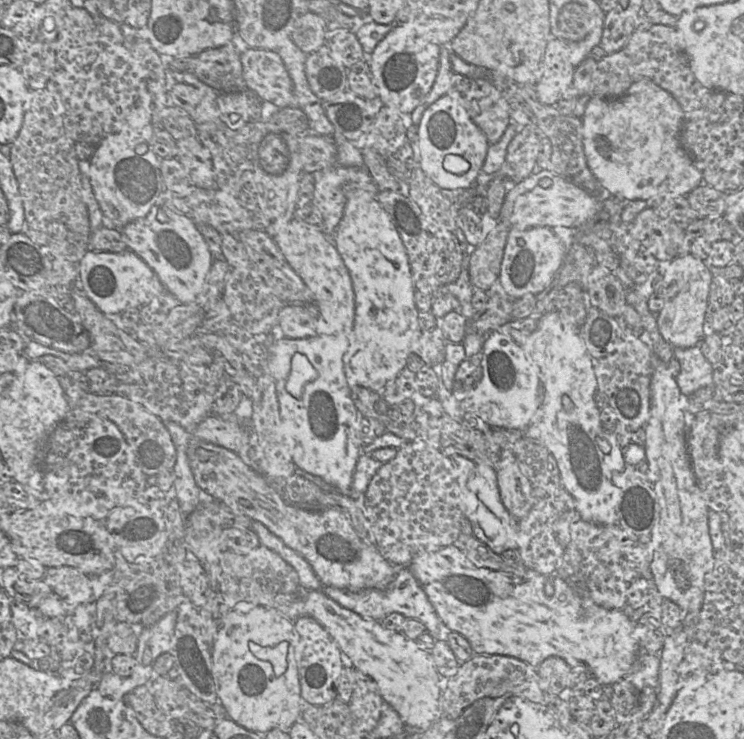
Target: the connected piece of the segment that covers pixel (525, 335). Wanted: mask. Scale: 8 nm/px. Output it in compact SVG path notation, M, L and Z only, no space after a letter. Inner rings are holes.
M550 311L548 313L544 313L539 318L537 327L534 331L520 331L519 329L511 326L511 320L500 326L496 331L504 334L505 336L510 336L512 341L514 341L517 345L523 346L523 349L530 356L530 360L533 362L533 370L537 373L538 384L540 381L544 387L544 400L538 407L530 424L522 430L523 436L538 441L544 445L554 456L559 468L562 485L573 497L576 508L584 521L595 523L597 525L615 525L616 515L613 511L613 492L615 492L615 487L620 487L617 487L613 484L613 476L620 475L623 472L625 466L625 454L621 447L618 445L618 441L615 435L611 431L607 430L601 422L600 409L597 407L594 399L595 393L598 391L597 380L593 371L592 362L587 354L584 341L580 337L579 327L580 326L577 326L571 322L567 322L562 316L560 316L557 311ZM563 395L568 395L573 402L573 409L569 412L566 412L562 406Z

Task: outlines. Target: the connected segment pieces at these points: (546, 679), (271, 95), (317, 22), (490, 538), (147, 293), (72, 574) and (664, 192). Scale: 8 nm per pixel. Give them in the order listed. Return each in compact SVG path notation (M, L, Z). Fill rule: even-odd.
M549 657L537 669L543 690L549 696L558 696L572 685L573 669L560 657Z
M245 47L240 61L248 90L278 107L297 107L291 78L276 52Z
M313 12L301 15L294 23L290 38L304 53L310 54L324 44L325 21Z
M459 454L447 456L450 457L452 464L450 465L451 478L456 481L460 487L462 512L472 525L473 535L497 554L502 554L508 549L517 549L516 533L513 531L513 529L516 528L516 519L510 515L501 501L496 469L489 465L478 464Z
M88 250L79 262L79 273L87 296L104 314L140 309L155 297L169 293L157 274L131 250L120 253Z
M72 566L48 568L43 581L52 592L70 605L95 603L93 581Z
M639 79L618 98L591 97L584 115L583 146L599 183L623 200L687 196L703 184L696 161L683 147L684 113L678 101L649 79Z

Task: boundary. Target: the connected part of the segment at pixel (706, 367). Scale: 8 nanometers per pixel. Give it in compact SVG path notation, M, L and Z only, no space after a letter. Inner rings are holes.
M699 345L689 348L676 347L674 357L680 364L676 383L683 395L689 396L700 388L714 385L713 368Z

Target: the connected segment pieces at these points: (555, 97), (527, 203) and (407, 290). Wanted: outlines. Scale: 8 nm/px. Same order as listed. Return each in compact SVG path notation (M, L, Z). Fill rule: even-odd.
M551 39L539 67L539 81L535 84L539 102L554 106L560 99L579 96L572 87L575 69L564 45L557 39Z
M537 169L528 178L509 187L497 220L518 230L533 227L577 228L590 221L597 212L597 201L583 188L552 171Z
M354 189L348 192L342 216L335 227L334 246L349 273L354 293L354 324L344 356L351 388L362 386L379 393L387 383L398 377L411 355L417 355L424 364L438 366L439 369L445 357L446 340L438 326L433 331L426 331L419 322L419 312L430 311L435 296L415 289L406 248L377 195Z

